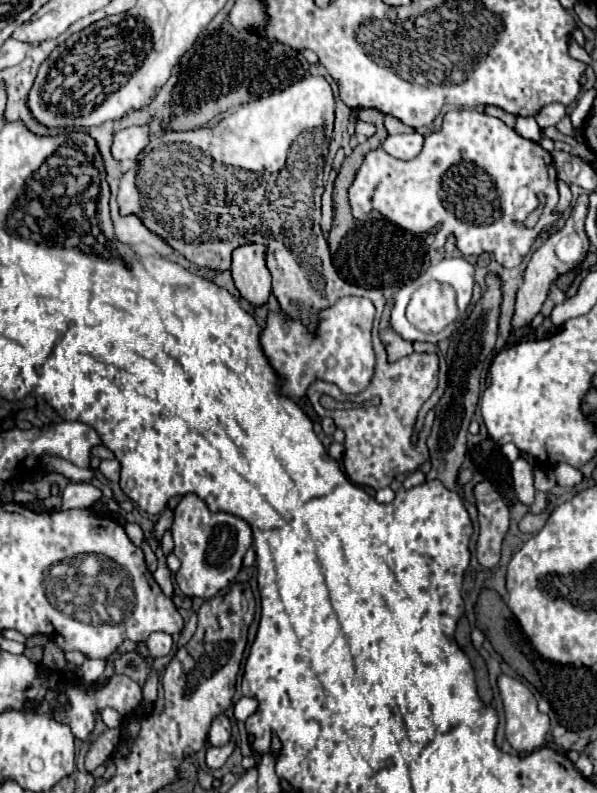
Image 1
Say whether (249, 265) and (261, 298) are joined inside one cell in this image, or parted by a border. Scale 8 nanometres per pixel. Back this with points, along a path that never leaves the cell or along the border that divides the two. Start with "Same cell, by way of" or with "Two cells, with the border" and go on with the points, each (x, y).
Same cell, by way of (259, 293)

